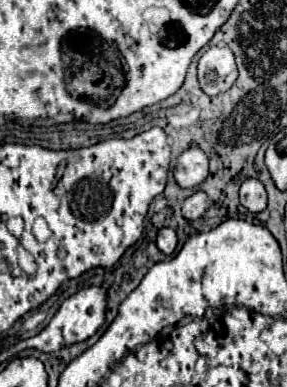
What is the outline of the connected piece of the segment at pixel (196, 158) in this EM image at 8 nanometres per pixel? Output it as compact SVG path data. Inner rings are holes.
M197 146L185 150L177 158L175 170L173 170L173 176L175 176L175 180L177 180L177 184L181 188L195 188L195 186L199 186L205 180L207 174L209 174L207 156Z

